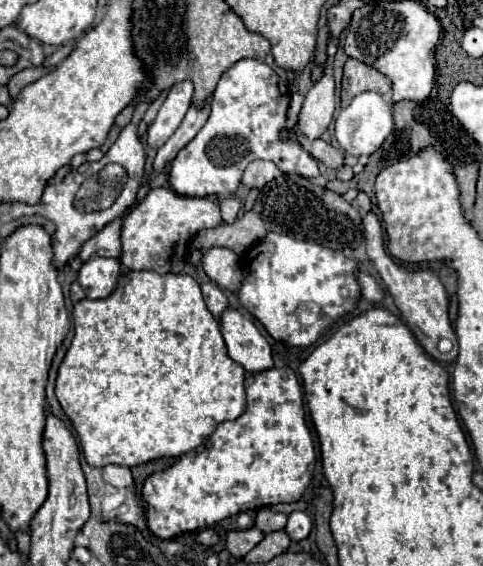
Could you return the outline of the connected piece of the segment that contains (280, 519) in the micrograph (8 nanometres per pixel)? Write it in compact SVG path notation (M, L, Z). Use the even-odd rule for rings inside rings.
M262 507L256 513L256 529L262 533L272 533L284 529L287 523L287 515L272 511L270 507Z

